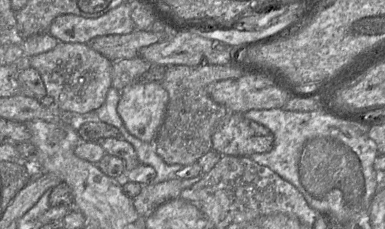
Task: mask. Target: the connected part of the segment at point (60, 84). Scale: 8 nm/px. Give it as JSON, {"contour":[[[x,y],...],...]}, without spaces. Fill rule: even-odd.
{"contour":[[[59,42],[52,50],[32,56],[30,67],[39,72],[47,95],[55,100],[58,108],[66,115],[81,116],[96,111],[106,101],[108,91],[112,87],[112,62],[86,43]]]}

